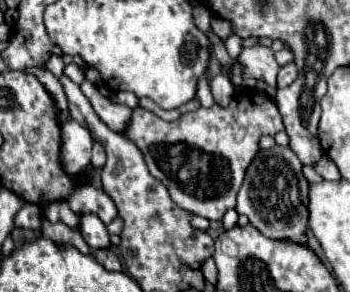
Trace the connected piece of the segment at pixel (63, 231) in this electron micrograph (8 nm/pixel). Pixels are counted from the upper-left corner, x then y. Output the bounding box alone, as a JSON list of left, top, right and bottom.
[42,218,90,254]

